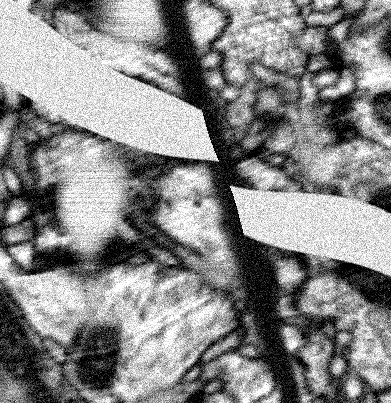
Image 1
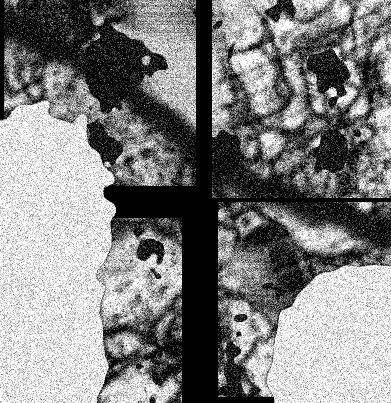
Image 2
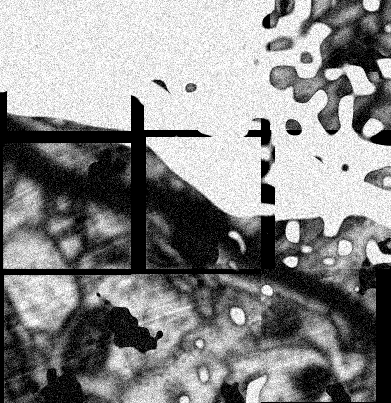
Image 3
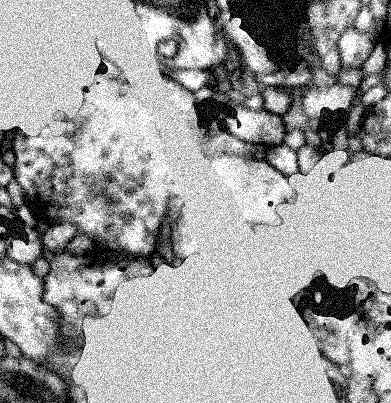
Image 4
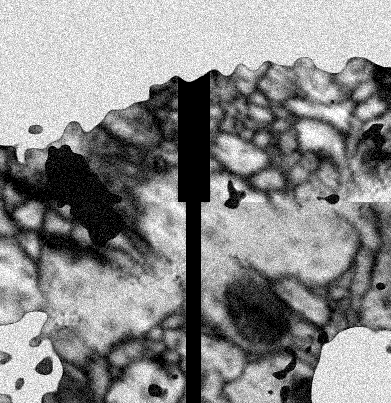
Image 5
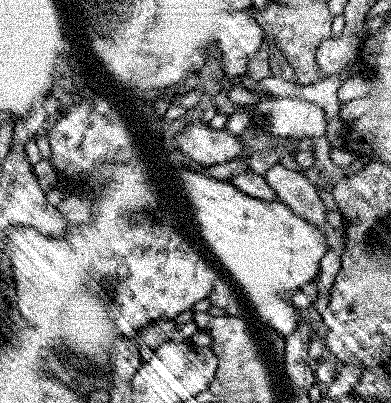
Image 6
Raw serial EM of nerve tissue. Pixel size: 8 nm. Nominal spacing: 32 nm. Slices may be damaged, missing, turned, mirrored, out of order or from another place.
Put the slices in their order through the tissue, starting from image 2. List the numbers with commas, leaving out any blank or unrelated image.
2, 4, 6, 5, 1, 3

